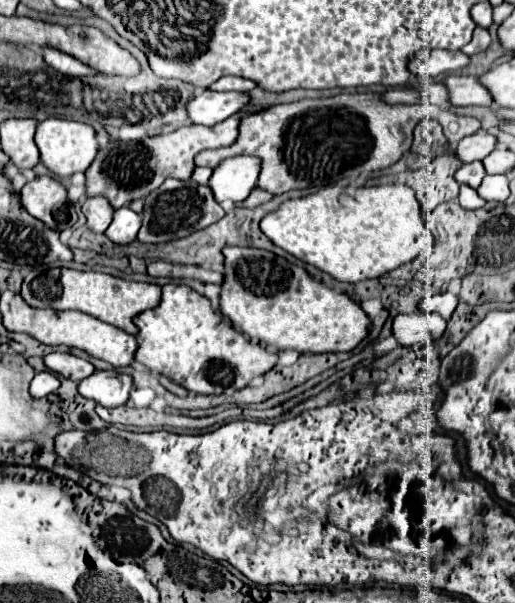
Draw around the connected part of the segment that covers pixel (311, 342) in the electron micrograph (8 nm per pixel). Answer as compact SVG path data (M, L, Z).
M222 248L224 282L220 290L219 313L238 332L258 338L278 350L296 352L350 352L362 342L370 318L344 292L326 288L298 264L268 250Z

